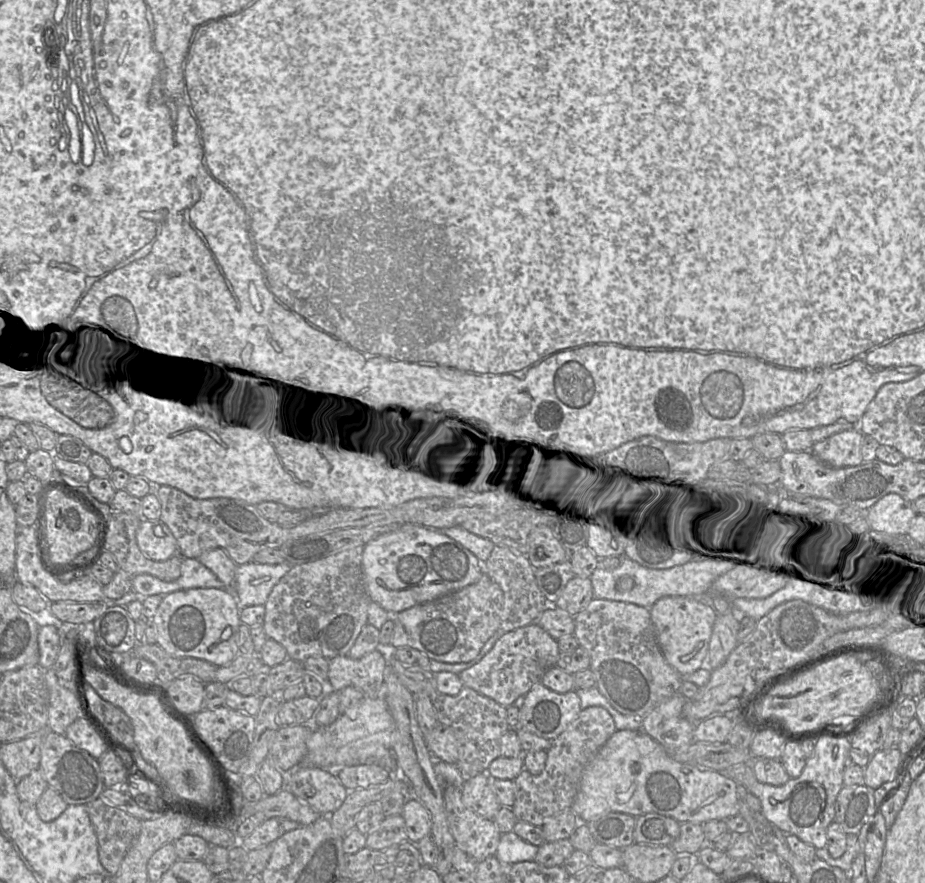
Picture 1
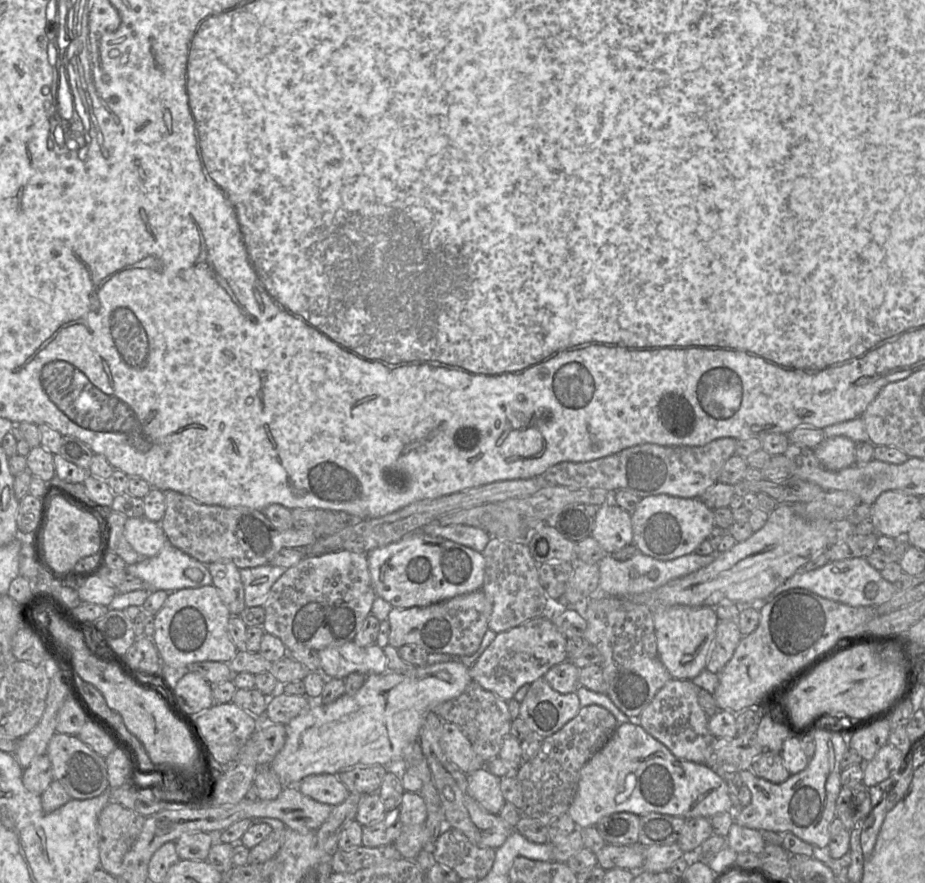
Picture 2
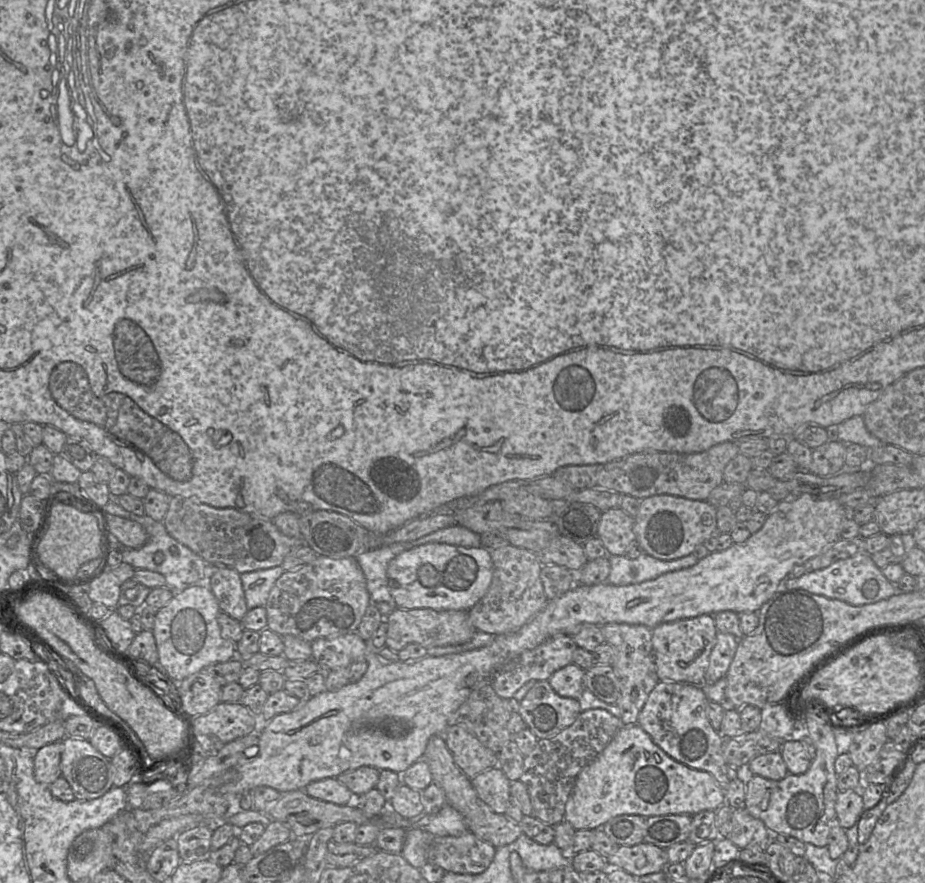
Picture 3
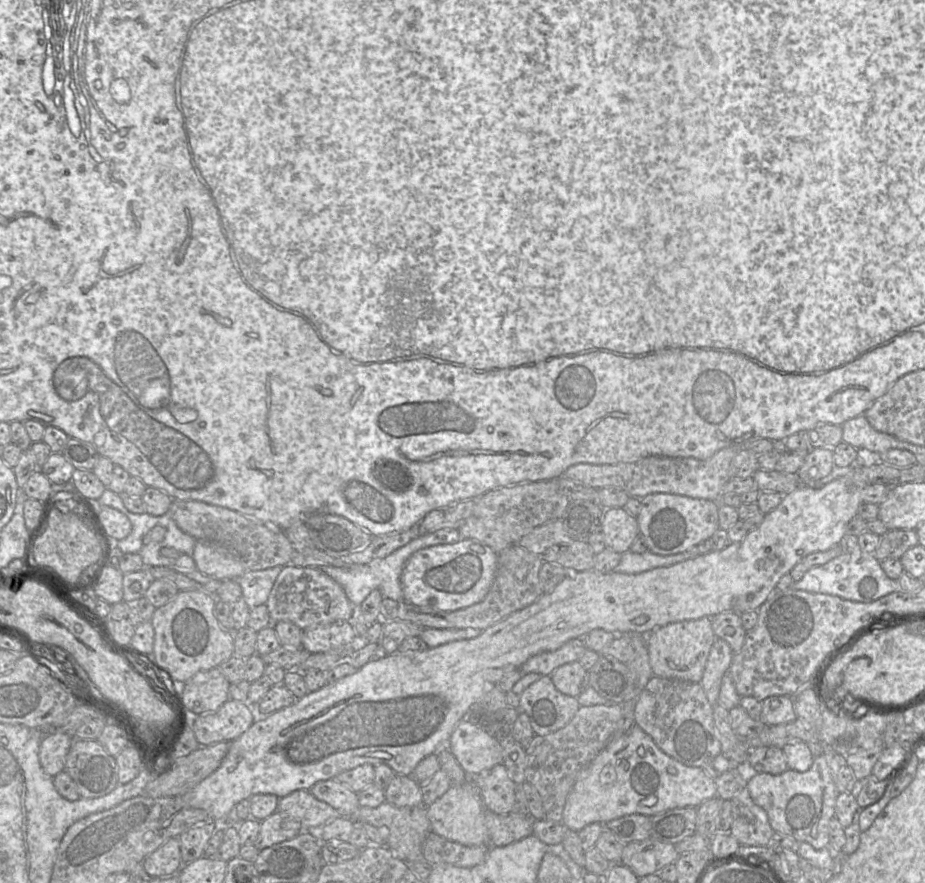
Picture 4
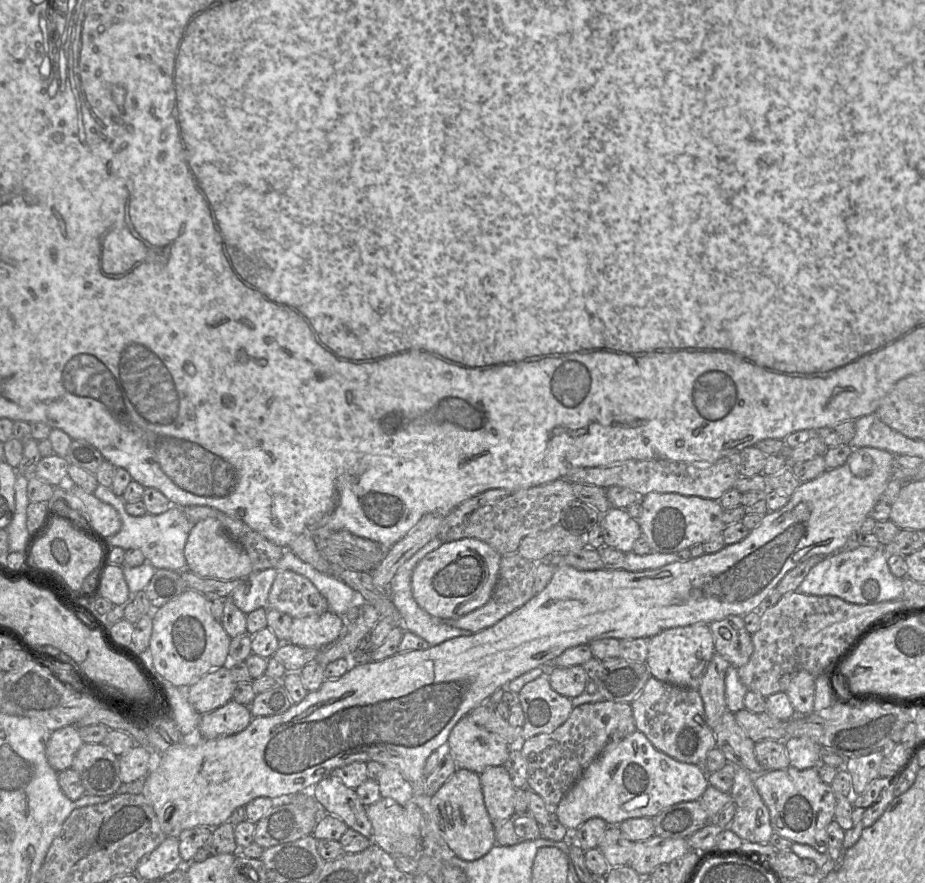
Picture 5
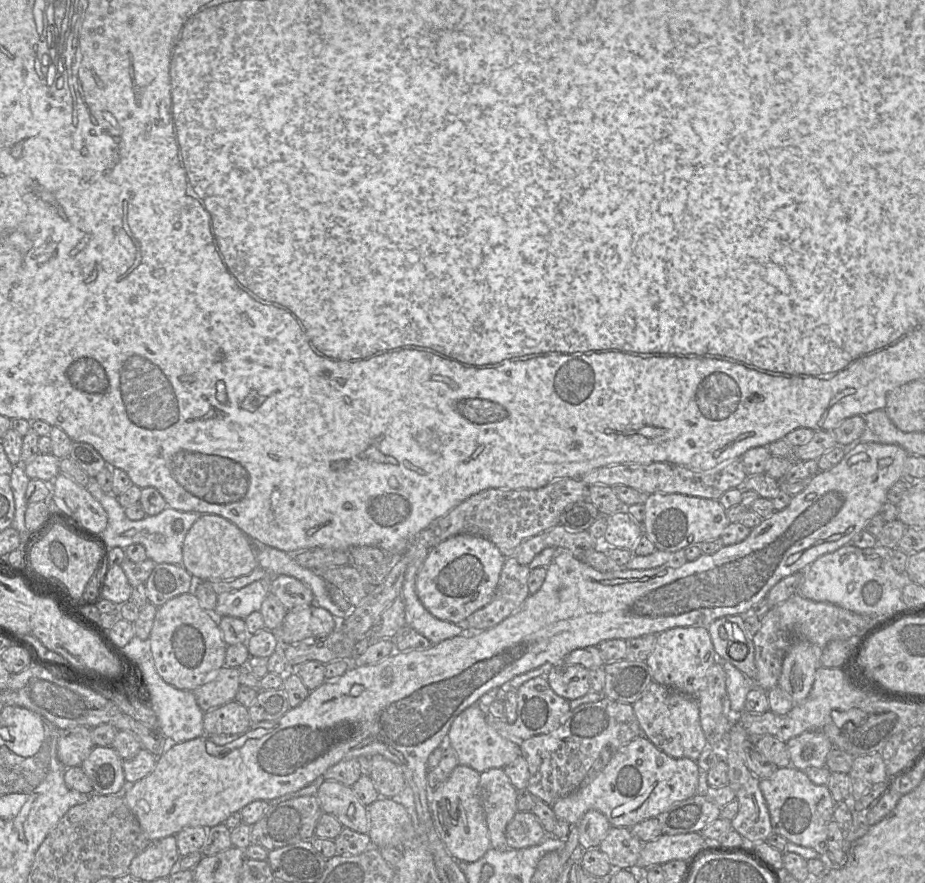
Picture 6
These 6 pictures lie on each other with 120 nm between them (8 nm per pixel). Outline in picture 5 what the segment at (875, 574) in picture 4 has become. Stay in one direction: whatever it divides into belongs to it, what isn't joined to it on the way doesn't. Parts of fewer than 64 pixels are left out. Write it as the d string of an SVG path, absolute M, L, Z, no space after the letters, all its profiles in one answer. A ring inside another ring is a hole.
M858 546L843 548L825 557L809 571L797 591L807 595L835 596L849 603L867 605L901 599L903 579L891 573L883 547Z

